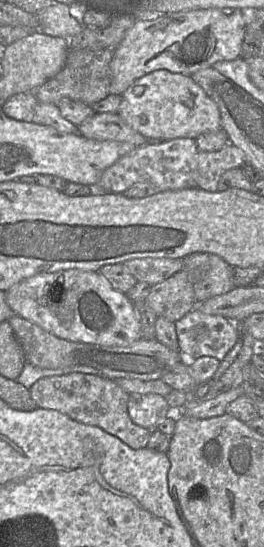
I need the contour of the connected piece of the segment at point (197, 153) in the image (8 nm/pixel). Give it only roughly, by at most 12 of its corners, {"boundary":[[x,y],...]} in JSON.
{"boundary":[[192,138],[136,147],[102,173],[101,193],[138,182],[159,192],[218,191],[246,163],[228,143],[206,152]]}

